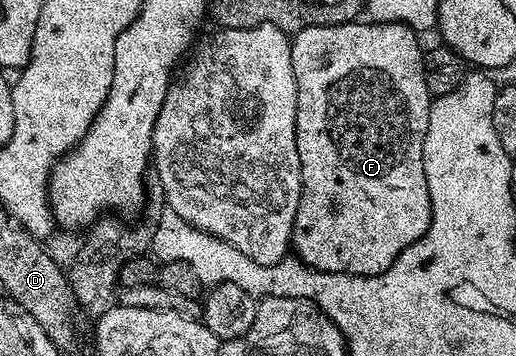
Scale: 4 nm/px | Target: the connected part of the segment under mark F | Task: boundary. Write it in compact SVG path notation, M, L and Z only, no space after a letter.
M372 21L340 23L330 27L308 27L296 32L291 39L291 65L295 69L297 86L297 148L301 162L301 196L299 209L293 222L291 251L308 267L331 273L348 275L378 275L415 241L427 233L433 220L431 193L427 189L427 173L423 173L423 141L427 137L429 104L431 96L427 89L424 54L417 55L418 32L402 23L375 23Z

